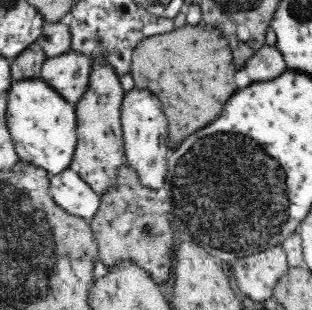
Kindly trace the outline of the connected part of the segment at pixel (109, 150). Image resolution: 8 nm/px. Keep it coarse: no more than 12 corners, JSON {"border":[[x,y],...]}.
{"border":[[106,56],[75,104],[74,167],[101,195],[126,163],[125,94]]}

